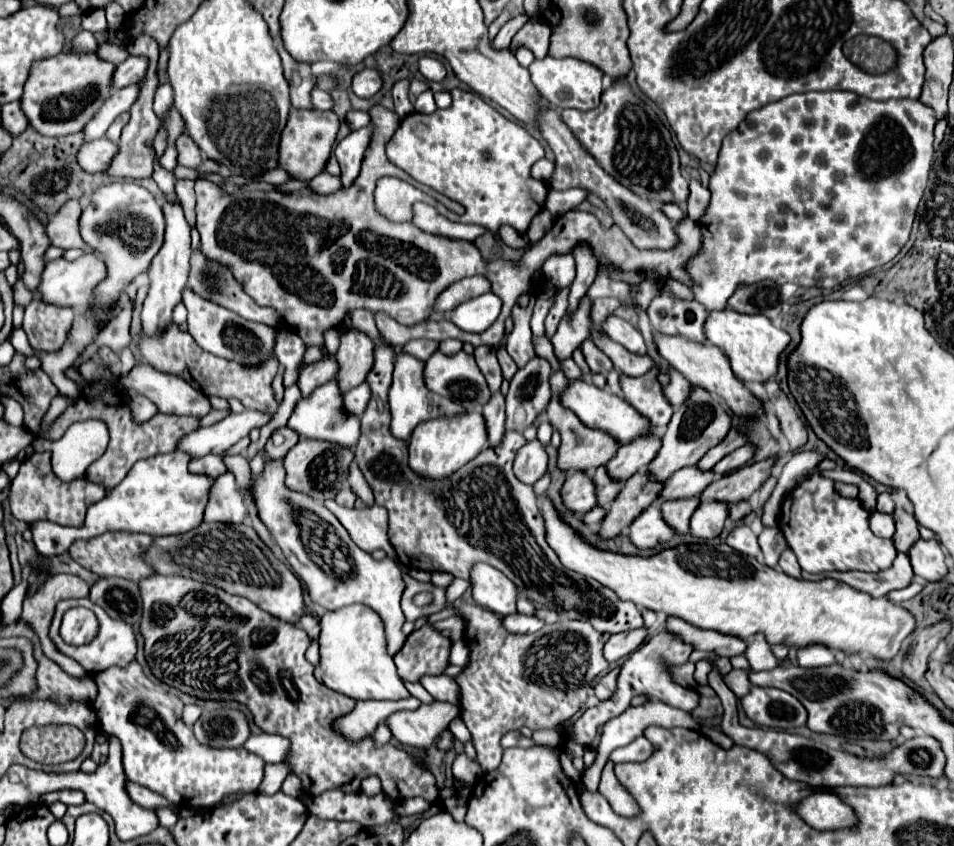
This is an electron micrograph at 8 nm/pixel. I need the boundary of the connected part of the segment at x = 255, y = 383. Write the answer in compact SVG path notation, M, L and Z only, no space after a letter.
M170 322L162 334L146 334L140 330L136 346L142 354L142 358L156 366L162 372L178 374L182 376L190 386L198 388L204 394L220 396L220 398L238 398L246 408L252 410L264 410L264 412L276 412L278 404L272 394L272 378L276 376L278 370L278 360L268 360L268 364L262 364L262 368L242 368L240 364L222 360L218 356L212 356L210 352L204 352L198 348L194 338L188 332L182 332L174 322Z

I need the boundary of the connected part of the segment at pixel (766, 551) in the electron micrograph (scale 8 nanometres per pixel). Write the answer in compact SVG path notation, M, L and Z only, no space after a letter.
M778 526L774 528L764 528L762 534L758 536L758 542L760 542L760 548L762 548L762 554L764 554L764 562L766 566L770 568L778 568L778 558L780 558L780 546L786 544L786 538L784 534L780 532Z

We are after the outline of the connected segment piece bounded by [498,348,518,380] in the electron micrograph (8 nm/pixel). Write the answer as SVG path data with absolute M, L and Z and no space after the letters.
M498 348L498 360L500 360L500 366L502 366L502 372L504 372L504 378L512 378L514 376L514 372L518 370L516 368L516 364L514 364L514 360L508 356L508 352L504 350L504 348Z

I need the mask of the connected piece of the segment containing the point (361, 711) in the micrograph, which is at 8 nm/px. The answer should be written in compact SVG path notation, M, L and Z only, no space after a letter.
M411 696L399 701L358 700L354 710L344 718L336 720L336 728L350 740L360 740L368 734L374 734L376 726L386 720L396 710L415 710L421 702Z

